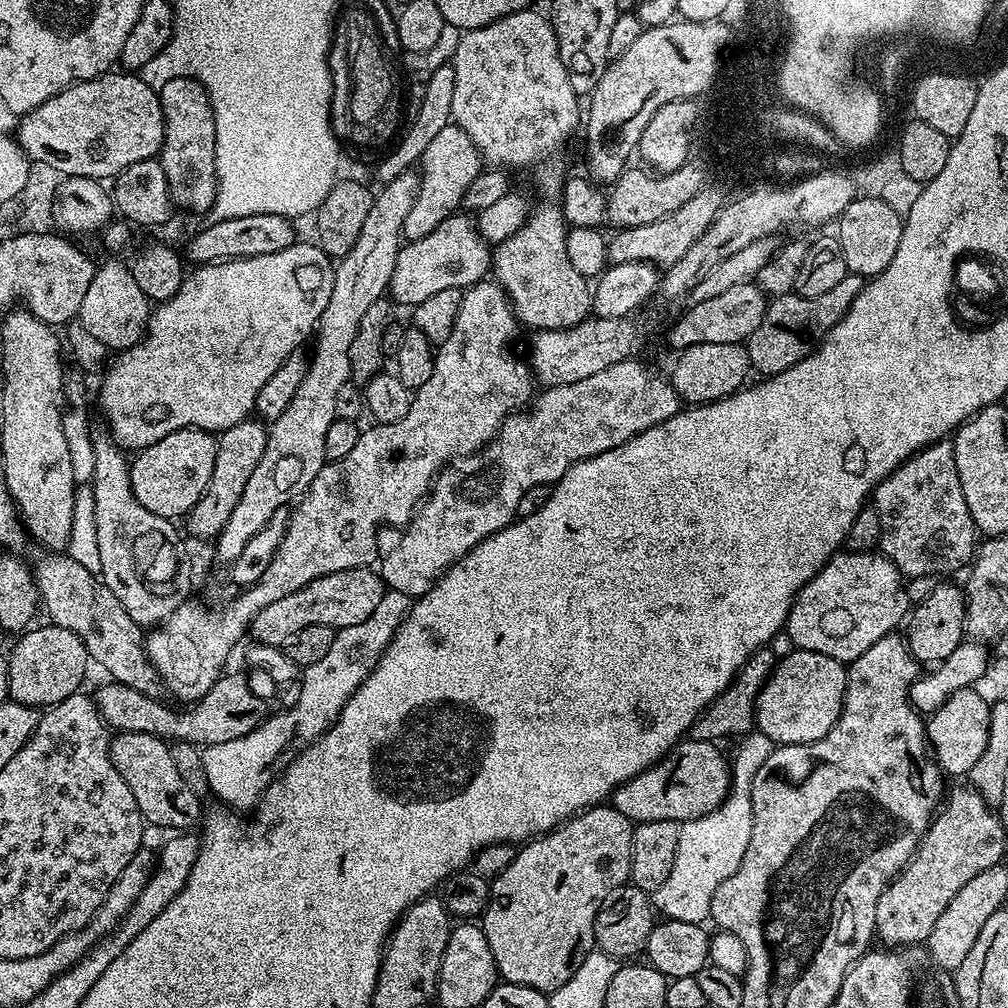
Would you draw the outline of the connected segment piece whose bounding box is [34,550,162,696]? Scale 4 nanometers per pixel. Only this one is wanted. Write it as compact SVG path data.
M48 550L43 554L45 556L38 557L36 564L34 563L34 579L36 589L40 591L43 611L48 611L47 619L59 628L70 630L70 634L78 634L82 646L86 646L91 663L101 664L112 675L109 677L115 683L130 686L147 696L156 696L161 691L162 681L152 664L148 663L145 633L140 625L134 622L134 618L126 614L122 602L114 598L114 590L110 590L110 586L106 586L104 581L98 578L97 573L86 570L86 566L82 566L82 562L78 562L73 556L60 550Z

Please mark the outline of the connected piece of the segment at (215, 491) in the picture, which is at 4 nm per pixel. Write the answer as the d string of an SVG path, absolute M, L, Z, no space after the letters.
M256 418L238 422L219 433L210 486L186 517L190 535L197 536L200 540L209 539L208 541L219 536L226 522L230 522L230 514L234 506L238 506L238 498L242 498L242 490L246 490L246 482L250 482L250 474L254 474L254 466L258 466L258 461L266 450L267 441L268 428Z

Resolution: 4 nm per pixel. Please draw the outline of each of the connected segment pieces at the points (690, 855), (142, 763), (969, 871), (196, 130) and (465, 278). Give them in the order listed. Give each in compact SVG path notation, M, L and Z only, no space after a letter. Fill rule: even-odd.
M759 730L749 732L737 744L740 745L736 748L736 757L731 757L730 760L732 787L728 799L710 814L699 816L696 820L683 821L680 825L678 854L674 854L674 870L670 870L670 878L666 878L663 886L658 886L658 890L650 896L655 911L661 917L703 925L712 915L712 899L718 886L722 886L722 882L726 882L726 878L730 878L730 874L734 874L738 866L742 866L742 854L746 854L746 846L750 846L750 830L752 829L752 801L746 798L746 790L751 789L754 774L758 774L762 762L770 758L774 745L772 740L766 738L766 734L762 734Z
M116 732L111 737L108 749L110 758L122 774L122 782L130 786L130 794L134 794L134 802L138 802L140 817L145 825L156 828L176 828L172 830L188 830L191 824L199 825L202 820L200 812L201 797L178 774L178 766L174 766L172 749L165 741L154 734L141 732Z
M971 786L956 788L947 793L946 799L941 803L932 819L932 823L925 830L924 837L912 854L912 859L904 865L897 876L888 883L884 892L878 898L876 911L876 936L885 940L888 946L920 946L925 943L934 930L934 922L938 922L942 910L950 906L950 898L970 882L970 878L982 874L982 870L990 870L1001 863L1004 856L1004 832L1006 826L999 815L994 811L993 805L988 804Z
M170 78L166 86L158 89L160 105L164 115L164 148L158 157L166 174L168 189L173 205L188 212L207 213L216 201L216 123L212 113L212 103L206 90L194 78Z
M450 215L446 222L442 222L442 226L430 230L426 238L408 240L401 247L390 285L391 299L397 305L415 306L426 302L426 298L431 298L442 290L471 288L489 275L492 254L493 249L480 236L471 215Z

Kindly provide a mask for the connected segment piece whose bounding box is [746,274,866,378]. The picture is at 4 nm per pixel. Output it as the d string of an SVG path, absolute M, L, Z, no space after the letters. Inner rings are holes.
M850 274L842 278L842 282L838 282L830 294L818 294L818 298L795 294L775 297L769 303L762 322L758 322L758 330L754 330L754 334L750 334L746 341L748 357L752 363L751 371L761 372L759 375L767 378L782 374L782 370L790 370L802 362L802 358L815 352L816 345L824 339L824 335L844 317L865 285L865 277Z

